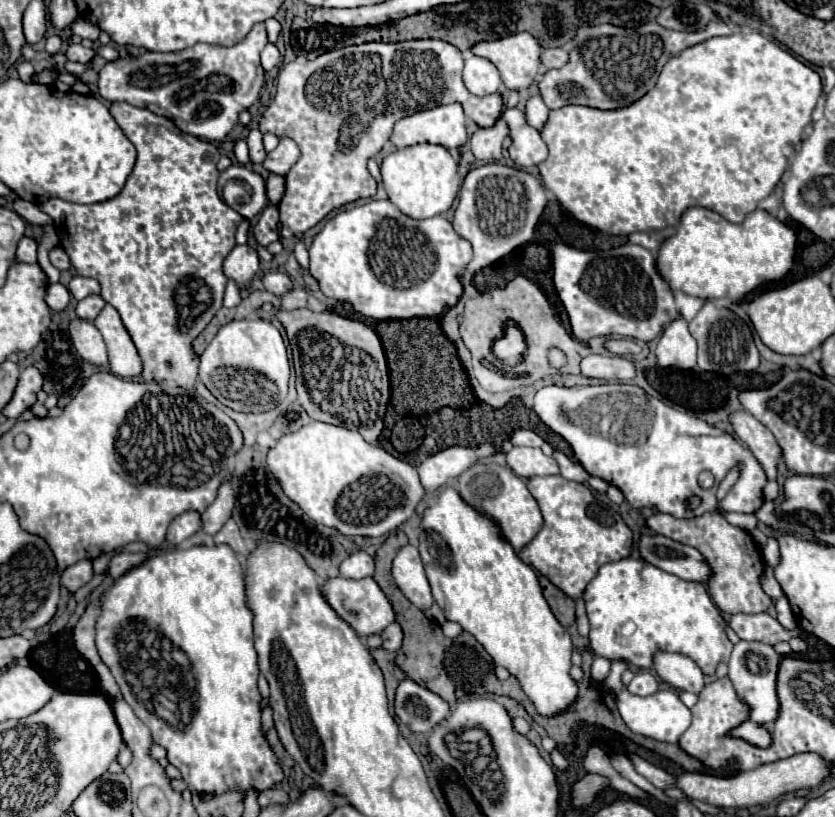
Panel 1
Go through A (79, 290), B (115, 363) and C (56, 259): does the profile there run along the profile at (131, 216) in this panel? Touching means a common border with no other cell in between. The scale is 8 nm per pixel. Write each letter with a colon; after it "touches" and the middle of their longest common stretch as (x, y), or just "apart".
A: touches (91, 277)
B: touches (129, 336)
C: touches (67, 256)

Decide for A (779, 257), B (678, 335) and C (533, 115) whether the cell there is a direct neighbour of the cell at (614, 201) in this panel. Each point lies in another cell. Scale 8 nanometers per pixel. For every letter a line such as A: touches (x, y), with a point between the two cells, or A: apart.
A: touches (715, 212)
B: apart
C: touches (546, 121)

